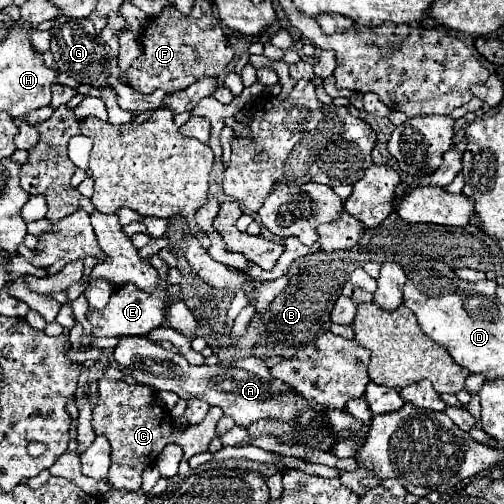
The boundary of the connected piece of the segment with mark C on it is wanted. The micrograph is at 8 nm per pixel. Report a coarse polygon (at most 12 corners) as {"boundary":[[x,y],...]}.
{"boundary":[[99,381],[93,431],[111,443],[107,481],[137,491],[169,443],[207,451],[219,407],[179,431],[145,385]]}

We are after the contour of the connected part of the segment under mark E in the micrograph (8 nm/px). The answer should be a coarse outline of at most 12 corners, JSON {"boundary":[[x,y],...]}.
{"boundary":[[127,283],[91,313],[91,337],[147,335],[165,321],[171,293]]}

